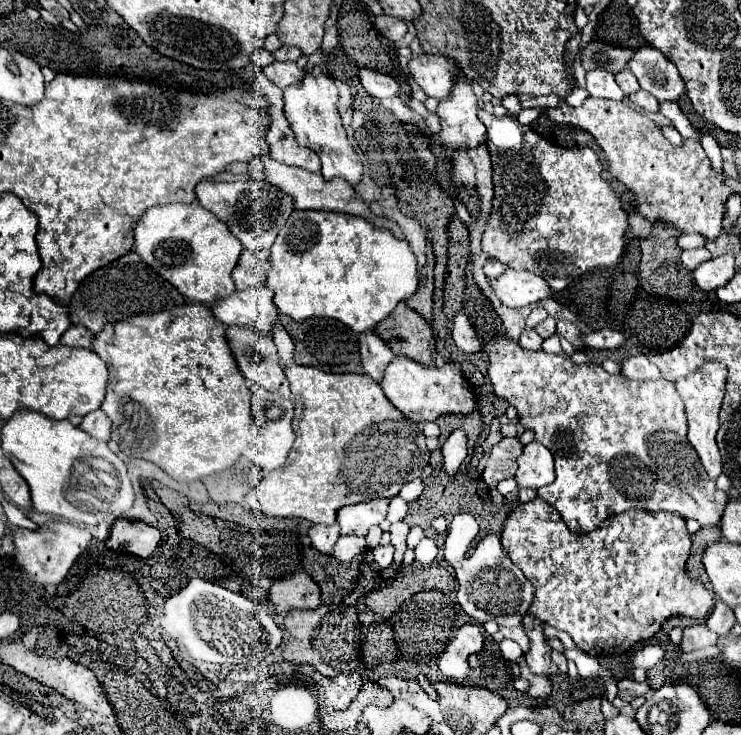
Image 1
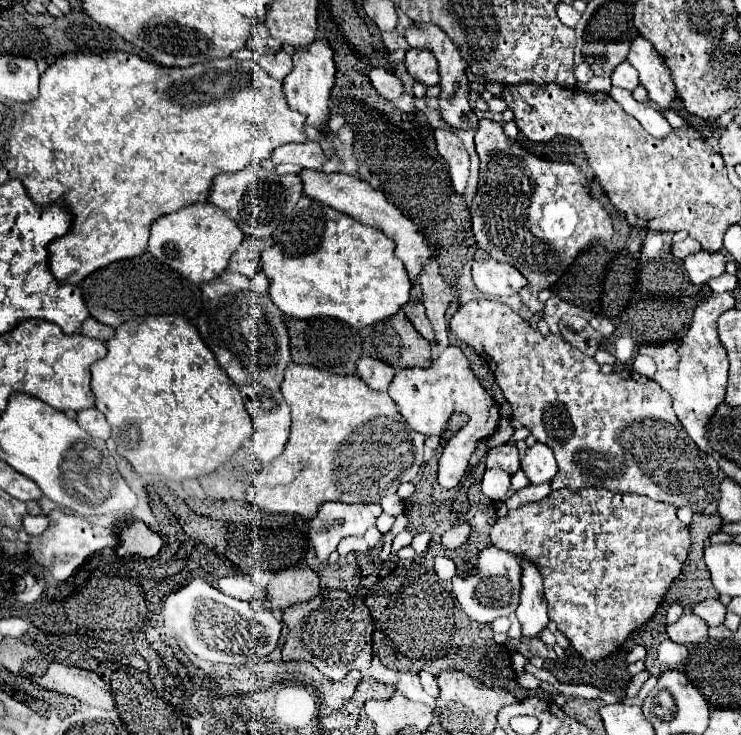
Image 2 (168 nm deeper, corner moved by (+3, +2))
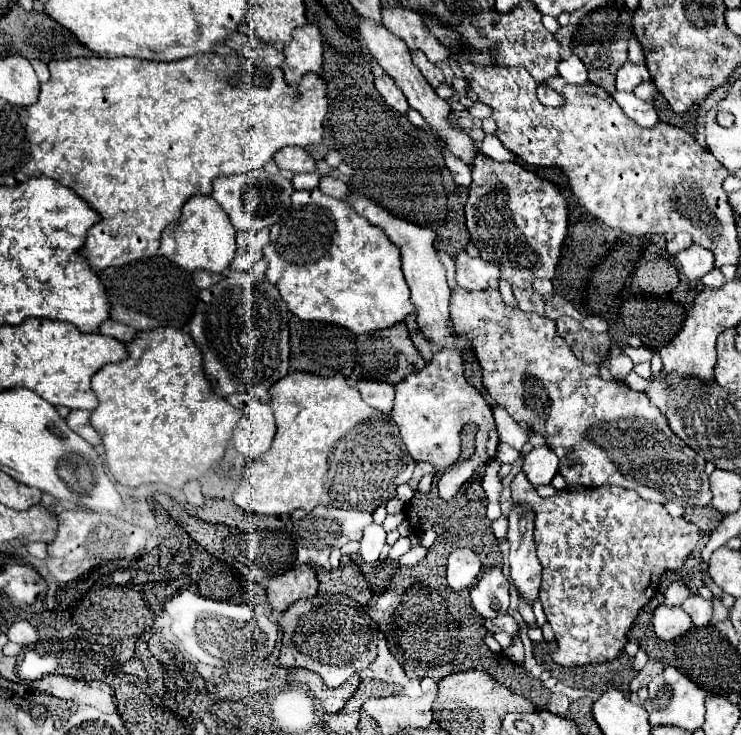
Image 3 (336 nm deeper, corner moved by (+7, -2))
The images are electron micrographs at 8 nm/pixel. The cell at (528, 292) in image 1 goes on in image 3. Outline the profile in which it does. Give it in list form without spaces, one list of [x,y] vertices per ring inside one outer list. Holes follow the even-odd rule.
[[[460,253],[456,259],[456,281],[460,287],[468,287],[468,291],[498,289],[500,269],[480,257]]]

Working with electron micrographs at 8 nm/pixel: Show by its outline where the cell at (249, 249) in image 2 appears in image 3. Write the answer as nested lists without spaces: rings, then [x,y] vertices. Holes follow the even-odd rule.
[[[268,231],[258,233],[238,233],[236,235],[236,253],[230,265],[230,271],[250,271],[256,261],[262,259],[262,247],[268,245]]]

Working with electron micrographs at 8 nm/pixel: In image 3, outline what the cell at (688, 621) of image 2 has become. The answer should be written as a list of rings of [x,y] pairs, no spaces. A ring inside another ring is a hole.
[[[660,605],[654,611],[654,631],[662,641],[674,641],[692,629],[690,617],[680,607]]]

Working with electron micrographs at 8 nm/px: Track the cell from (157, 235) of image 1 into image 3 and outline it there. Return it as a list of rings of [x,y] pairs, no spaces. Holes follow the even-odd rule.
[[[196,195],[190,197],[182,207],[180,219],[164,229],[158,253],[164,255],[166,259],[172,259],[172,263],[184,267],[190,273],[194,271],[222,273],[224,269],[230,267],[234,249],[236,249],[236,229],[232,227],[226,211],[212,197]]]

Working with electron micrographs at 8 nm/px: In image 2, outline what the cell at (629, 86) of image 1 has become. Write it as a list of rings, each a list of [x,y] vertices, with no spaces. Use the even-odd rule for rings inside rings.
[[[628,61],[620,63],[612,73],[612,85],[632,91],[638,85],[638,71]]]

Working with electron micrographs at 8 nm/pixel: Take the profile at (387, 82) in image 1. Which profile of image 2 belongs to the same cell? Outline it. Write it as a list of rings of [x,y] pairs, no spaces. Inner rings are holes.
[[[376,67],[370,71],[370,81],[374,85],[374,89],[384,97],[384,99],[396,99],[404,93],[404,83],[398,75],[382,69],[382,67]]]

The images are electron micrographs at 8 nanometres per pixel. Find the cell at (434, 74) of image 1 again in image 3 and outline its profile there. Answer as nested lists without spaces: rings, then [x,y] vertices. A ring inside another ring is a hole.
[[[412,51],[412,63],[420,69],[420,73],[426,77],[426,81],[432,85],[432,87],[438,87],[442,81],[444,81],[444,75],[440,71],[440,67],[436,67],[434,63],[430,63],[422,51]]]

